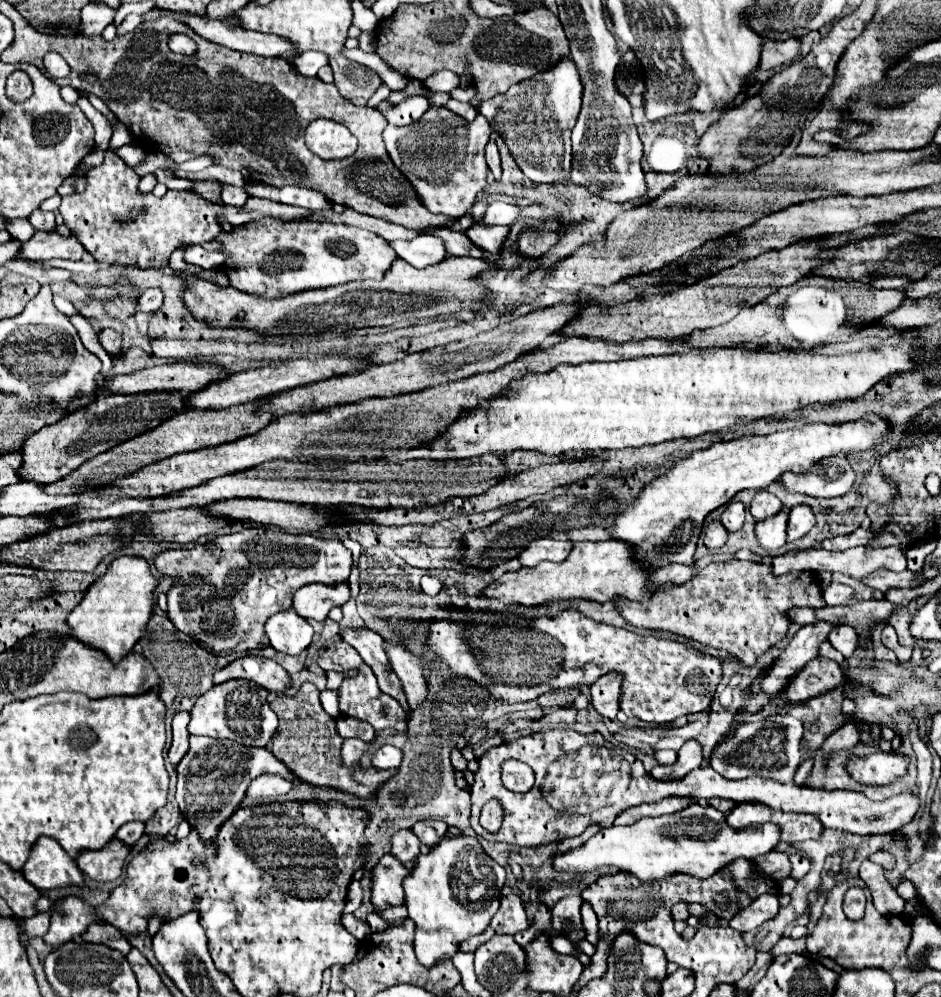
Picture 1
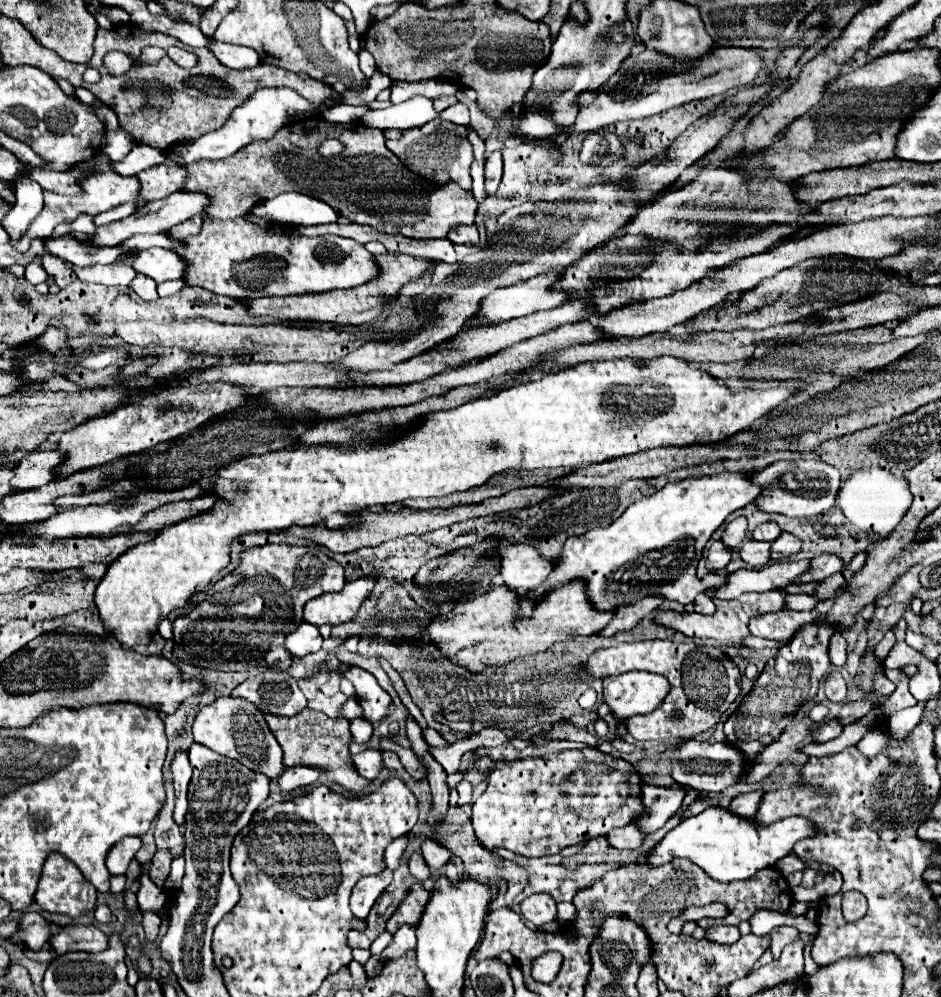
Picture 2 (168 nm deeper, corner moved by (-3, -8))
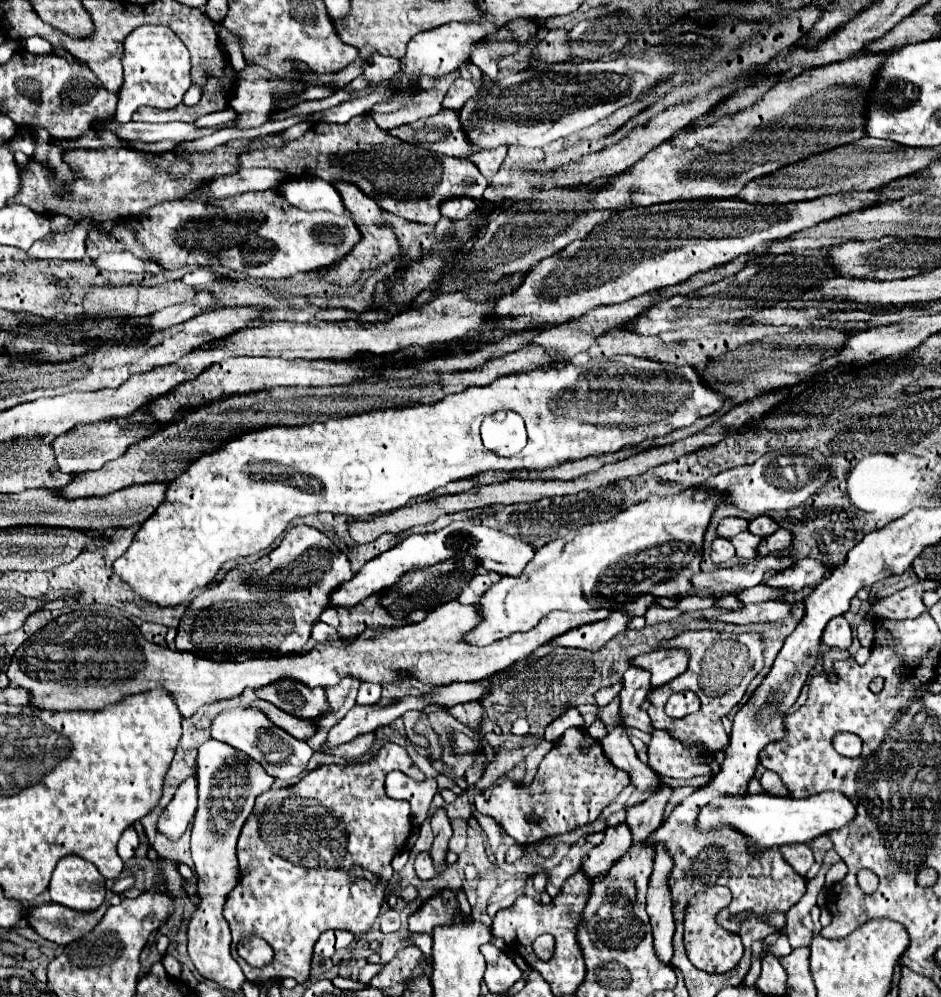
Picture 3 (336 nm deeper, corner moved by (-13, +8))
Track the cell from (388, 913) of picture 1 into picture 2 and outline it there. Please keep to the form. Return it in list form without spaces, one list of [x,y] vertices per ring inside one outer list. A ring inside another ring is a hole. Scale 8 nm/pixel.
[[[403,926],[395,932],[391,944],[383,950],[381,958],[383,960],[393,960],[393,958],[403,956],[409,950],[415,950],[415,928],[413,926]]]

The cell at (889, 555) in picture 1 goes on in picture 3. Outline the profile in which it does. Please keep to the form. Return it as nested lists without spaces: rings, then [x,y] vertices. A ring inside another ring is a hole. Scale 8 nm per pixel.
[[[763,556],[759,560],[751,560],[747,564],[735,564],[731,568],[715,568],[711,572],[699,572],[693,578],[695,590],[711,588],[715,592],[727,592],[735,594],[739,590],[757,586],[759,582],[769,576],[769,572],[785,570],[793,566],[793,556]]]

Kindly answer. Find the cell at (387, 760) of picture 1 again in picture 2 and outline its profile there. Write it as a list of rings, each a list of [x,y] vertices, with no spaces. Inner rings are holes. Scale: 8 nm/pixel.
[[[367,748],[367,750],[359,752],[359,754],[353,754],[351,762],[353,762],[355,770],[359,772],[359,776],[363,776],[367,780],[375,780],[383,770],[381,752],[373,750],[373,748]]]

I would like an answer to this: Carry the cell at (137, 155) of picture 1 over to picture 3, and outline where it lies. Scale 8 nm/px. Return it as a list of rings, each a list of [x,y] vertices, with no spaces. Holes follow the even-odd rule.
[[[139,26],[125,38],[125,56],[123,56],[125,82],[119,90],[117,114],[119,124],[131,122],[133,112],[139,106],[158,107],[159,109],[175,108],[185,90],[191,86],[191,64],[185,44],[167,28],[167,26]]]

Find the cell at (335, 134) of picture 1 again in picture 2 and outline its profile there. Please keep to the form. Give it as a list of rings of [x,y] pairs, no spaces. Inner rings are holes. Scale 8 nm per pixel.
[[[325,140],[319,146],[321,156],[335,156],[335,154],[341,154],[341,152],[343,152],[343,144],[339,144],[337,140]]]

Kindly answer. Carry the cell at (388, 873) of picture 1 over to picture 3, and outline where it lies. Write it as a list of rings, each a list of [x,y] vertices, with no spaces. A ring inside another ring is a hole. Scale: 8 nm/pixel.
[[[441,890],[437,896],[429,898],[423,906],[419,906],[415,912],[409,914],[407,924],[411,932],[427,932],[437,924],[451,924],[453,914],[457,912],[457,898],[451,890]]]

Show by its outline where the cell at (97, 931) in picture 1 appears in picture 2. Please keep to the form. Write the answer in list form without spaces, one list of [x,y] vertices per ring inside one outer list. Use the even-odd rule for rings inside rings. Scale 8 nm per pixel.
[[[63,926],[51,934],[47,944],[57,954],[103,952],[107,948],[107,936],[95,926]]]

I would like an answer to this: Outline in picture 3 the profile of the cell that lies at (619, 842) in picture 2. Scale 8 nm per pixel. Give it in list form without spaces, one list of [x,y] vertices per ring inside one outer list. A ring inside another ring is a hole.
[[[625,822],[617,826],[609,826],[605,830],[605,840],[599,846],[595,846],[585,858],[583,862],[585,872],[589,872],[589,876],[605,874],[613,866],[613,860],[617,860],[621,852],[629,850],[629,844],[633,844],[633,836]]]

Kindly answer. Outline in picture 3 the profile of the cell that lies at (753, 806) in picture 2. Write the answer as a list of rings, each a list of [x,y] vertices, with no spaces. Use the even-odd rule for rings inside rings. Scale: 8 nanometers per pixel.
[[[765,770],[765,774],[761,776],[761,786],[771,796],[789,796],[789,792],[787,792],[785,784],[781,782],[781,778],[771,770]]]

